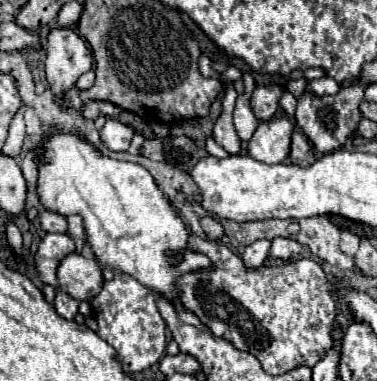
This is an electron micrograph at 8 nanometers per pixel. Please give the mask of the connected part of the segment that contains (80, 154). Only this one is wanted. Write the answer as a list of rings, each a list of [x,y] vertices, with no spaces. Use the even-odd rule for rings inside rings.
[[[77,135],[49,137],[49,141],[43,143],[43,149],[47,147],[55,151],[55,157],[45,159],[43,153],[39,155],[37,193],[41,203],[45,209],[57,211],[65,217],[73,213],[83,217],[87,245],[93,249],[99,263],[107,263],[109,267],[135,277],[141,285],[171,301],[177,299],[177,275],[211,267],[205,255],[185,249],[189,229],[183,219],[173,213],[171,203],[163,197],[145,167],[103,157]],[[179,251],[185,251],[183,263],[175,265],[173,257]]]

